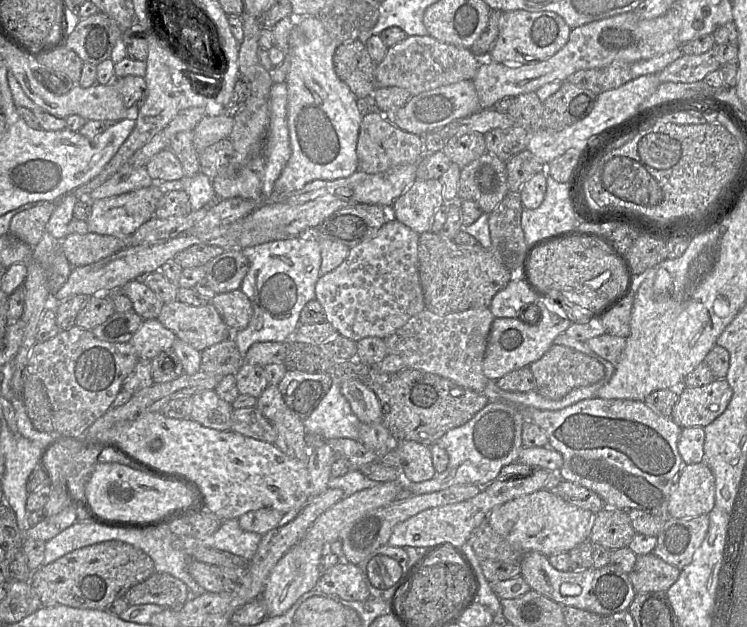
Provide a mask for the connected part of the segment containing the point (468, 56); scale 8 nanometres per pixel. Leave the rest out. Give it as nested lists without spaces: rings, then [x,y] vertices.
[[[429,35],[407,36],[389,47],[382,61],[377,64],[375,88],[400,87],[414,96],[459,81],[472,81],[482,60],[470,49],[438,41]]]

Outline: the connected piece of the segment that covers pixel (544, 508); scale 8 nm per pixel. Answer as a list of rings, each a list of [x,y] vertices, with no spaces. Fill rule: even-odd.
[[[544,488],[495,507],[487,516],[493,530],[521,553],[539,552],[547,557],[571,551],[589,539],[594,513],[576,507]]]

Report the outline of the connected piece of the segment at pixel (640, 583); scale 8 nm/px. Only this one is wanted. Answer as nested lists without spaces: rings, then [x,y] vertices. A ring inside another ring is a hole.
[[[649,553],[638,556],[634,568],[628,574],[637,594],[666,592],[678,579],[680,569]]]

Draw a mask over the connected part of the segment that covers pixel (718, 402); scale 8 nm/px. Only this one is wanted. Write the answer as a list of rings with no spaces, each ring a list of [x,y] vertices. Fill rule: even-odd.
[[[724,378],[699,387],[682,386],[671,417],[682,429],[705,427],[724,412],[731,397],[731,386]]]

